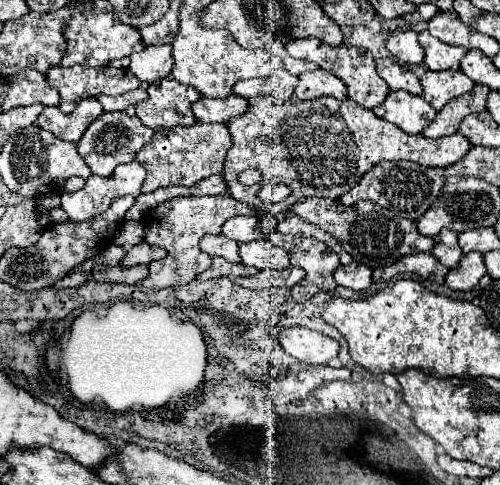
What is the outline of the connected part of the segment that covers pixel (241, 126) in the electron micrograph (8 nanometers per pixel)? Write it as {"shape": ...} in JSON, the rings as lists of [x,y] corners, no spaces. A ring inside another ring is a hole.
{"shape":[[[258,96],[250,98],[250,108],[244,116],[230,120],[226,126],[234,142],[226,154],[222,172],[228,182],[230,196],[246,202],[254,210],[272,214],[290,208],[302,198],[322,196],[338,200],[342,194],[350,192],[372,166],[384,160],[410,160],[422,166],[450,166],[464,158],[464,154],[470,150],[470,142],[462,134],[436,140],[428,140],[422,134],[408,136],[350,98],[316,98],[308,102],[298,102],[298,98],[292,98],[284,102],[274,96]],[[246,168],[256,168],[262,172],[262,180],[254,186],[244,186],[238,176]],[[268,182],[282,182],[290,186],[294,194],[290,200],[286,200],[286,204],[264,204],[258,198],[258,192]]]}

